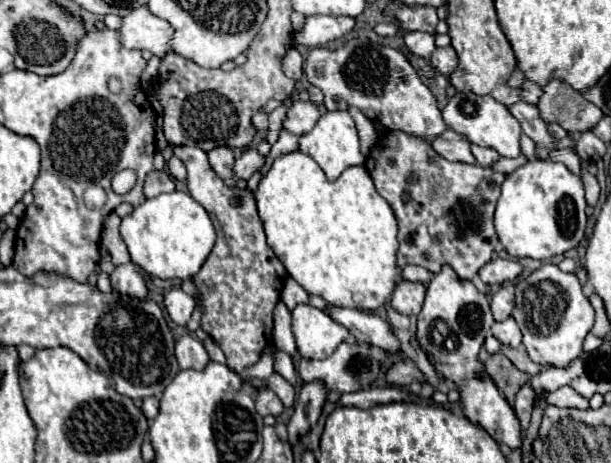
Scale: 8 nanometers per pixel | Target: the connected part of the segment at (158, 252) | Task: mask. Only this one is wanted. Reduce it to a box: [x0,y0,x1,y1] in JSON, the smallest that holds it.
[121,191,215,279]

